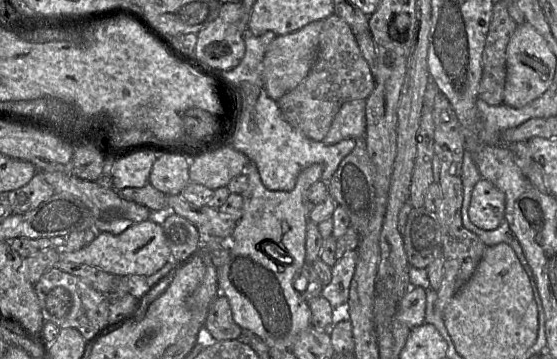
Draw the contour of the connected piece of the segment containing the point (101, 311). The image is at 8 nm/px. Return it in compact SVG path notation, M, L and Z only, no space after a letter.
M54 267L34 284L34 289L44 322L52 322L60 329L75 328L87 342L109 325L109 296L96 291L79 277Z

